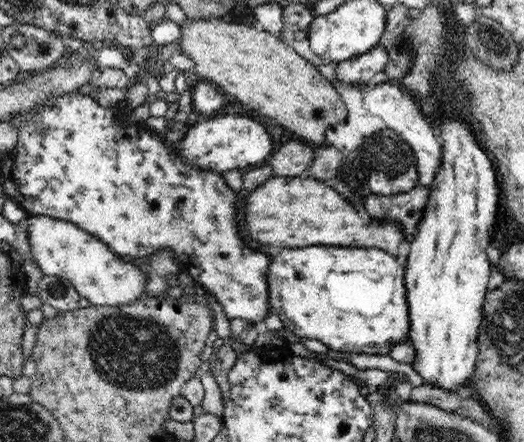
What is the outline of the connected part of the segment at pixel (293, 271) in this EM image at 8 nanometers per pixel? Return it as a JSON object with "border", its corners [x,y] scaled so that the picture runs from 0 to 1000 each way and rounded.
{"border":[[[544,559],[515,588],[510,640],[517,704],[567,762],[607,767],[637,794],[706,803],[737,803],[754,776],[781,769],[773,606],[739,568],[716,559]]]}

